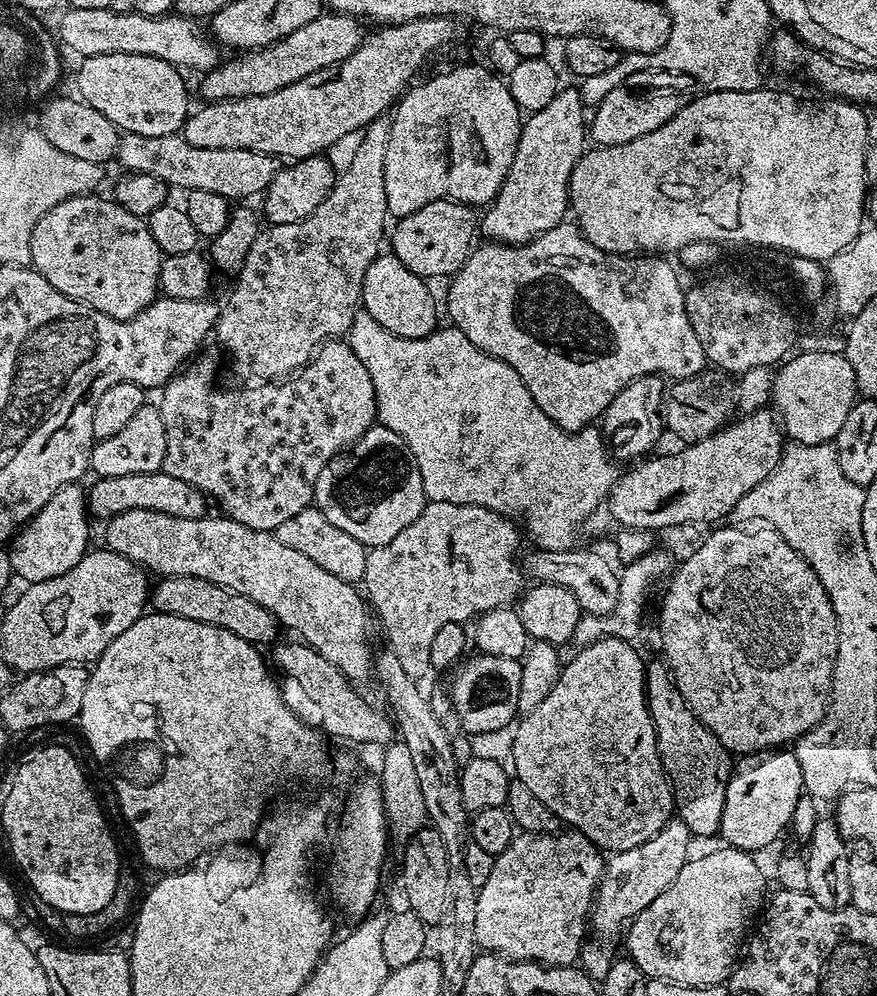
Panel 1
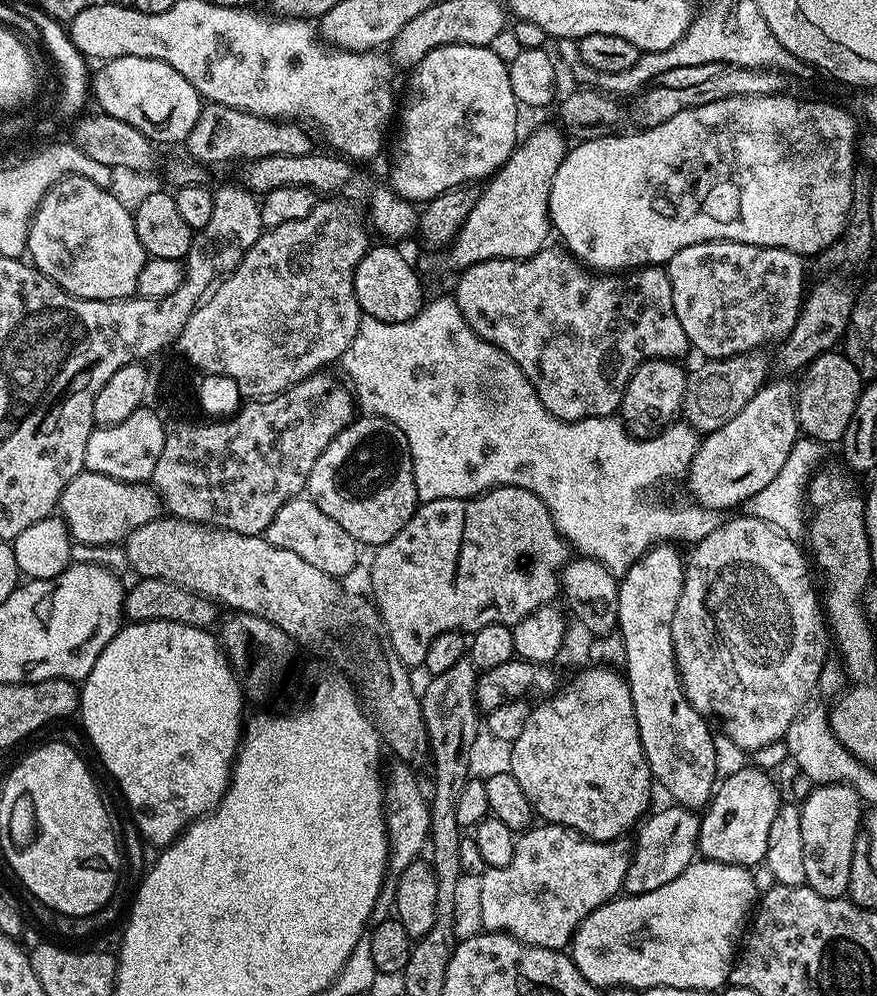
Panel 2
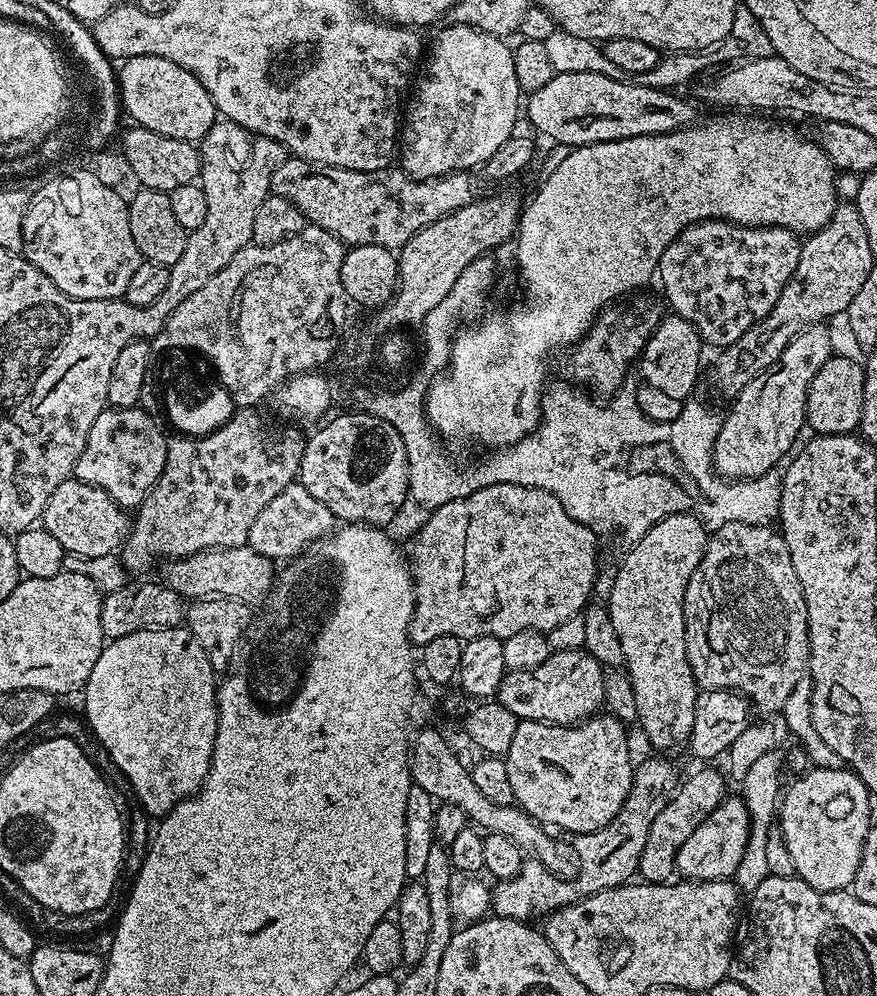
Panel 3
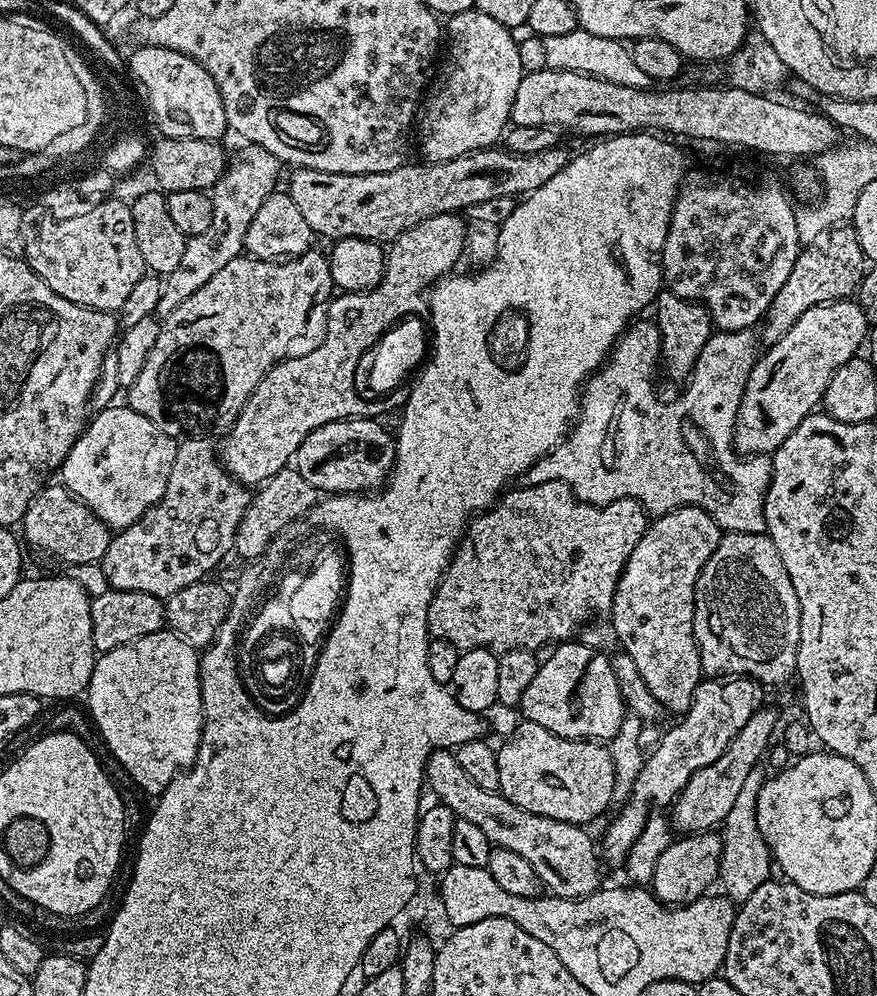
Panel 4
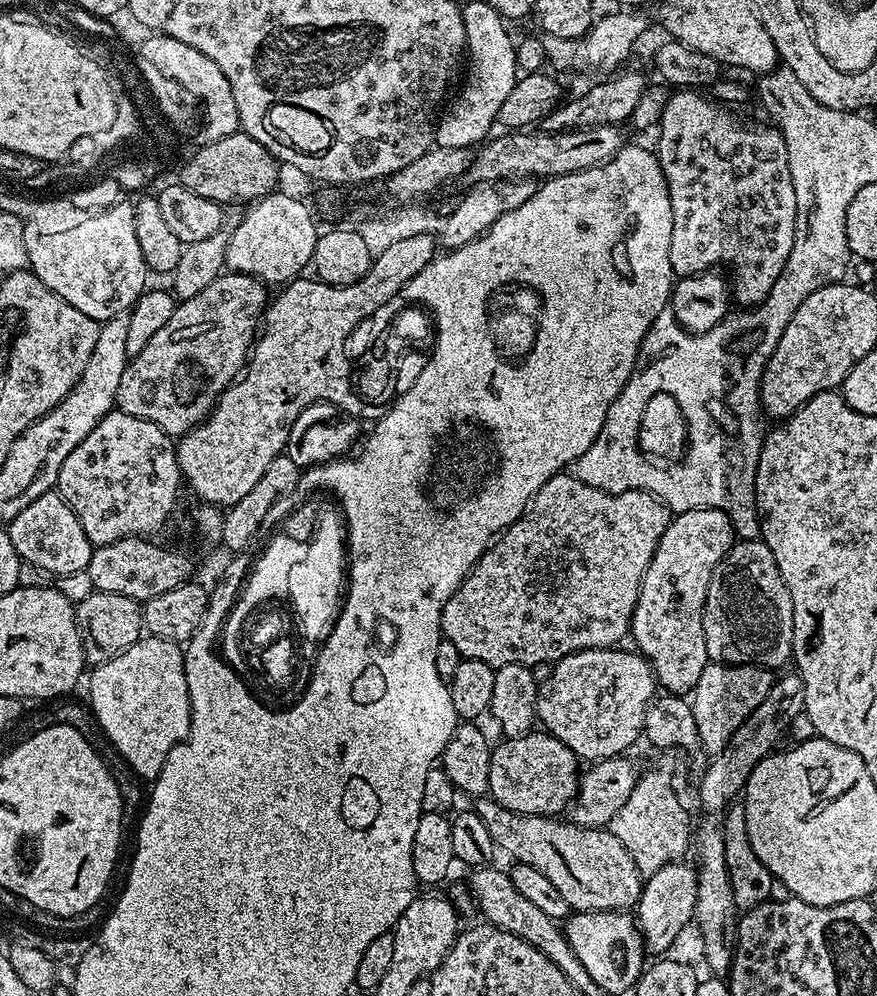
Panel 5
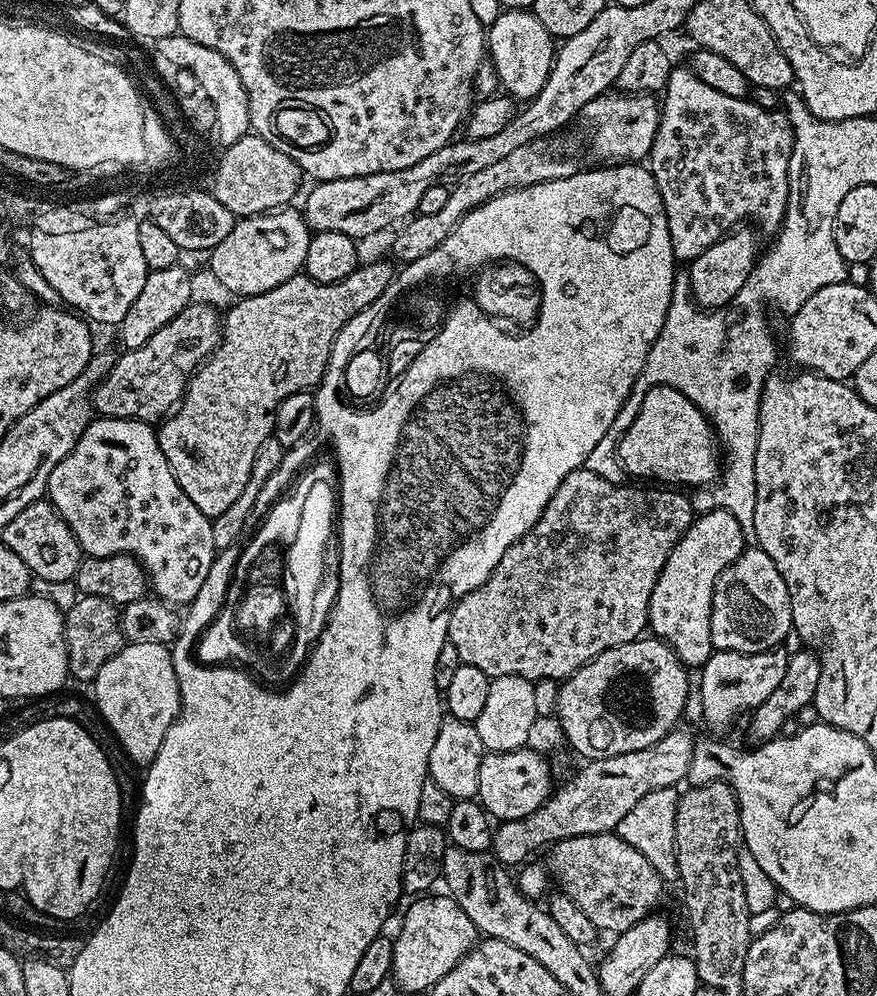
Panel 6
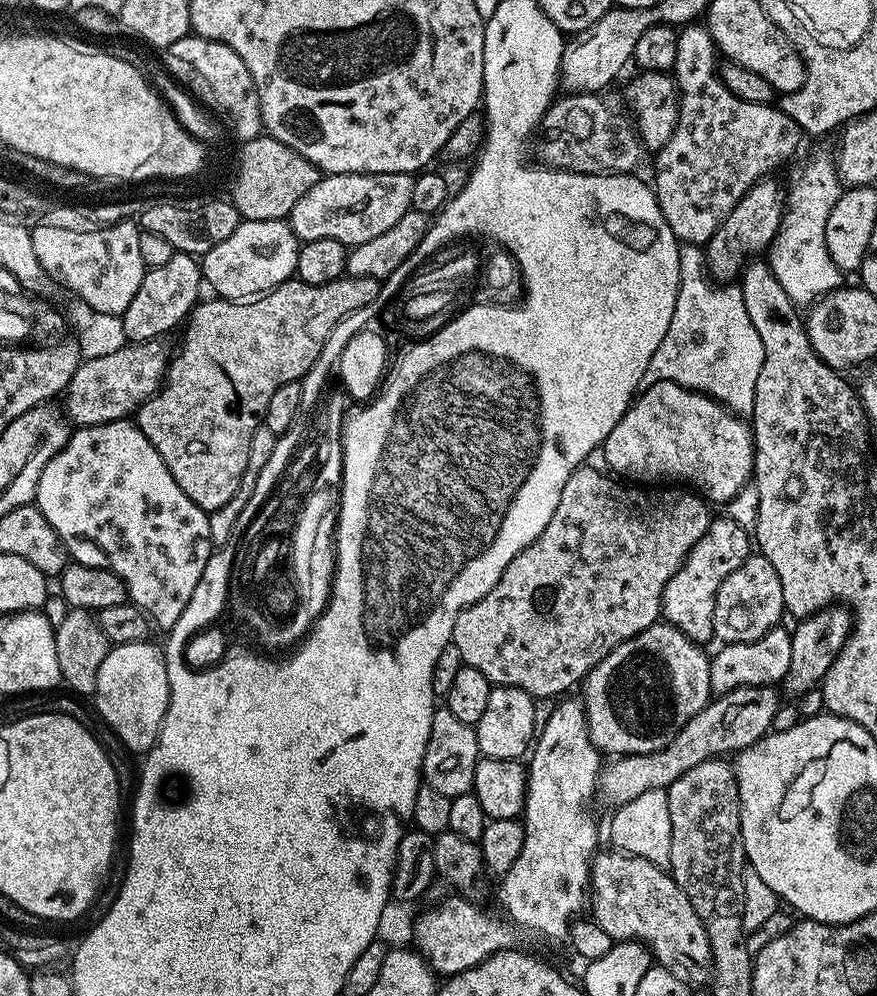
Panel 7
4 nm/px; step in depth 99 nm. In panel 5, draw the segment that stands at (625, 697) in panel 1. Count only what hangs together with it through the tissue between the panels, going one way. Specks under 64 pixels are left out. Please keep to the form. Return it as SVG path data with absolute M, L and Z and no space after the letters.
M543 730L510 736L501 741L500 745L497 743L493 747L490 758L488 791L491 799L506 806L506 810L527 816L555 817L563 813L580 787L582 768L579 768L578 757L561 740Z

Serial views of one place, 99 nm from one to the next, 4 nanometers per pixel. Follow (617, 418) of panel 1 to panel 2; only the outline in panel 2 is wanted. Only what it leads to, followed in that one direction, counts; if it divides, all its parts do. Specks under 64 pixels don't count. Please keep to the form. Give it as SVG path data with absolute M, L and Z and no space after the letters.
M643 360L634 370L618 409L625 428L634 436L657 436L677 419L684 403L688 372L676 360Z

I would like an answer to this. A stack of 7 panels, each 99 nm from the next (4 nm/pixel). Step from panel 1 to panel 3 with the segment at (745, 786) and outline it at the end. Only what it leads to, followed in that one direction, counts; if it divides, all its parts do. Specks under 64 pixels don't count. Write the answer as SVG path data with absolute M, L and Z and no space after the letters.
M729 795L686 838L682 844L682 850L678 852L676 859L676 872L681 877L689 880L726 880L735 877L743 854L746 853L747 842L751 834L751 816L743 799L739 795Z

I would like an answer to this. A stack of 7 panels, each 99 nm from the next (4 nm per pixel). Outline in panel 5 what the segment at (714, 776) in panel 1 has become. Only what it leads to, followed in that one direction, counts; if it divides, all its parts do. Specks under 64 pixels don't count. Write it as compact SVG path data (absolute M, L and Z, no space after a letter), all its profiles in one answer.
M707 508L706 510L686 510L677 512L671 517L654 550L654 558L650 566L646 566L646 574L642 578L642 586L638 590L638 602L634 606L630 640L633 640L635 651L648 659L652 673L656 676L657 685L668 694L688 694L696 687L698 678L702 678L702 670L710 662L706 650L706 638L702 618L706 590L712 577L714 566L732 549L734 533L730 518L722 510Z

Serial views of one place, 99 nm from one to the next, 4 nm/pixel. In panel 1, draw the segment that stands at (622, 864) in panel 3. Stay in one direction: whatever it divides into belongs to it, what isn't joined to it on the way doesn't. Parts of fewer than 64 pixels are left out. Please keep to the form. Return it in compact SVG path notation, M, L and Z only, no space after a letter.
M557 830L555 832L520 832L513 835L510 846L502 850L494 862L494 870L490 870L490 878L478 889L476 894L476 913L474 914L474 934L476 943L485 953L499 954L510 960L523 960L533 964L546 964L553 968L563 968L577 963L580 946L586 938L586 921L592 910L592 898L596 894L596 881L604 873L605 857L601 855L595 844L575 830Z

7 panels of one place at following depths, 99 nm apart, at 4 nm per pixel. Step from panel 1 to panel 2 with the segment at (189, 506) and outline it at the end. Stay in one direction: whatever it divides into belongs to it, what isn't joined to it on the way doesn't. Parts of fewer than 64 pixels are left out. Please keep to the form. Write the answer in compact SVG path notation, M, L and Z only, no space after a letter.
M87 470L70 478L58 505L58 515L68 527L73 541L77 545L89 544L92 548L100 548L103 544L119 545L130 533L138 530L138 526L161 519L165 512L164 501L151 483L131 484Z

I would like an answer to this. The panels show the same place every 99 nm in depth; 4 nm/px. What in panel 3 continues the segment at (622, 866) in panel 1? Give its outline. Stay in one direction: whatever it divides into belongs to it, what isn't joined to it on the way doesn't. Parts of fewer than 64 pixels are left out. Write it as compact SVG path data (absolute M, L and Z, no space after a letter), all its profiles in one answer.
M704 766L701 772L696 772L688 781L681 783L676 791L669 796L666 806L658 813L658 818L650 826L650 835L646 838L646 850L642 850L639 875L649 884L662 884L673 879L676 872L676 859L682 850L682 844L718 805L726 799L724 792L725 773L715 772L712 766Z

